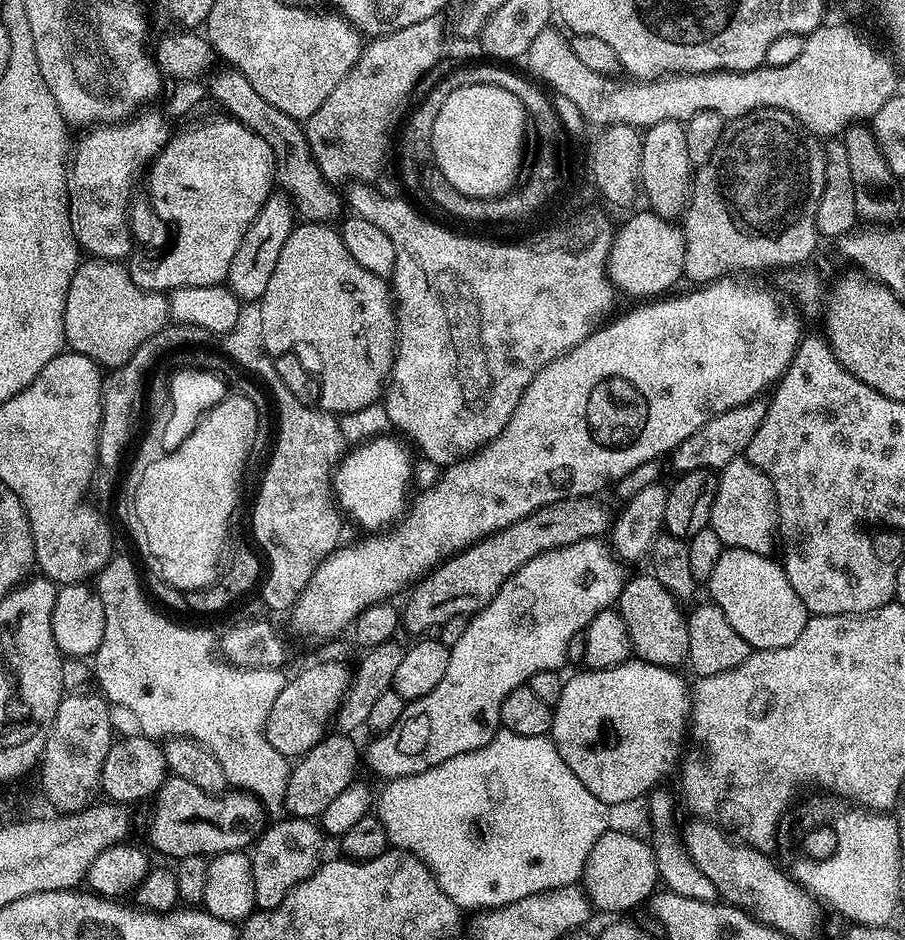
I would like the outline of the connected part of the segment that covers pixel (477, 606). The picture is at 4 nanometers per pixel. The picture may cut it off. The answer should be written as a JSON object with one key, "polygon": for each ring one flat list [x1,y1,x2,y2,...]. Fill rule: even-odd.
{"polygon":[[574,496,542,506,537,512,493,532,486,539,479,540,436,565,407,593,408,605,402,608,403,627,420,632,416,634,428,634,431,628,432,631,439,629,441,624,450,622,450,618,455,616,475,616,495,598,513,572,517,572,537,554,579,540,603,537,611,529,613,521,613,513,608,513,607,506,596,496]]}

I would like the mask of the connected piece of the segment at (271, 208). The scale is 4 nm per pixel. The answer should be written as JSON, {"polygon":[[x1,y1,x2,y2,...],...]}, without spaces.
{"polygon":[[273,194,262,206,258,218,246,230,242,238,242,246,234,254,230,261,230,270,226,281,227,287,241,301,259,302,266,294,266,285,274,274,274,266,278,266,278,254,282,254,282,246,286,246,286,238,290,238,294,227,294,205,287,195]]}

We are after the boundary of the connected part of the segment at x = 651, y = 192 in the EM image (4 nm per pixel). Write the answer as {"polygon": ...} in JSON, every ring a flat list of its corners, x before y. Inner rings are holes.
{"polygon":[[681,121,658,122,643,133,640,186,643,199,648,199,647,207,651,211,671,222,683,217,688,197,692,195,693,175,694,166,690,162,690,154,686,154,686,134]]}

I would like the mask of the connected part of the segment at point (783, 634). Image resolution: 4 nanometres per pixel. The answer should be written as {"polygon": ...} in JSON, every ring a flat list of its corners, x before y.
{"polygon":[[730,548,725,550,714,566,714,574,706,582,711,603,717,604,726,614,726,622,746,638,754,650,790,646,802,634,809,612,798,598,794,587,784,572,783,563,772,556,754,554,750,550]]}

